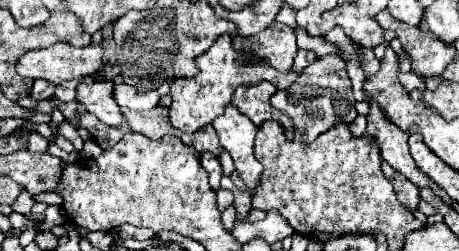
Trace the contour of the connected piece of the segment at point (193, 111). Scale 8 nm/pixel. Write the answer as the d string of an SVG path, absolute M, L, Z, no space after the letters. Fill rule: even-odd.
M228 33L220 35L206 53L198 55L194 59L194 65L200 69L196 77L190 77L190 79L178 77L170 83L170 95L174 99L170 105L170 119L172 119L172 125L178 127L180 131L196 131L212 123L216 117L220 117L224 113L224 107L230 103L238 85L270 81L278 89L288 89L300 77L300 73L296 71L282 73L274 69L270 63L264 63L264 59L256 63L256 57L248 51L234 51L232 37Z

